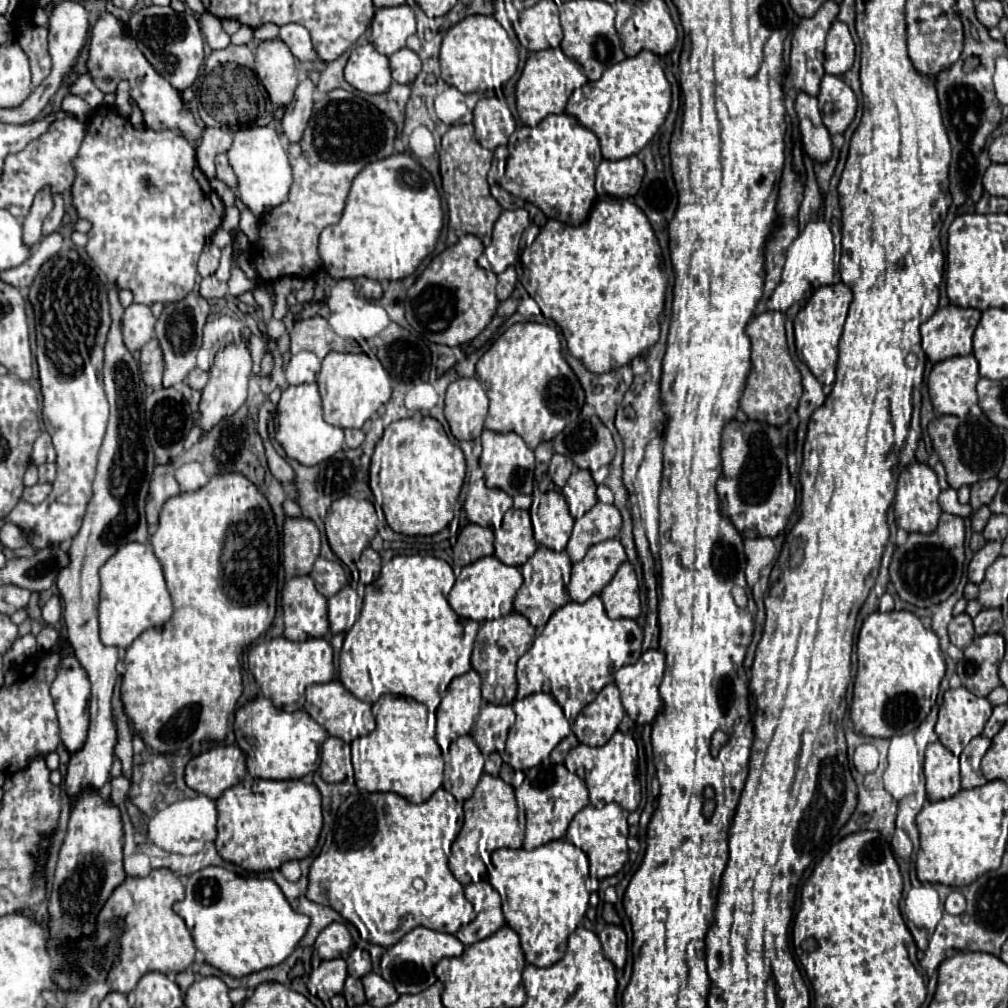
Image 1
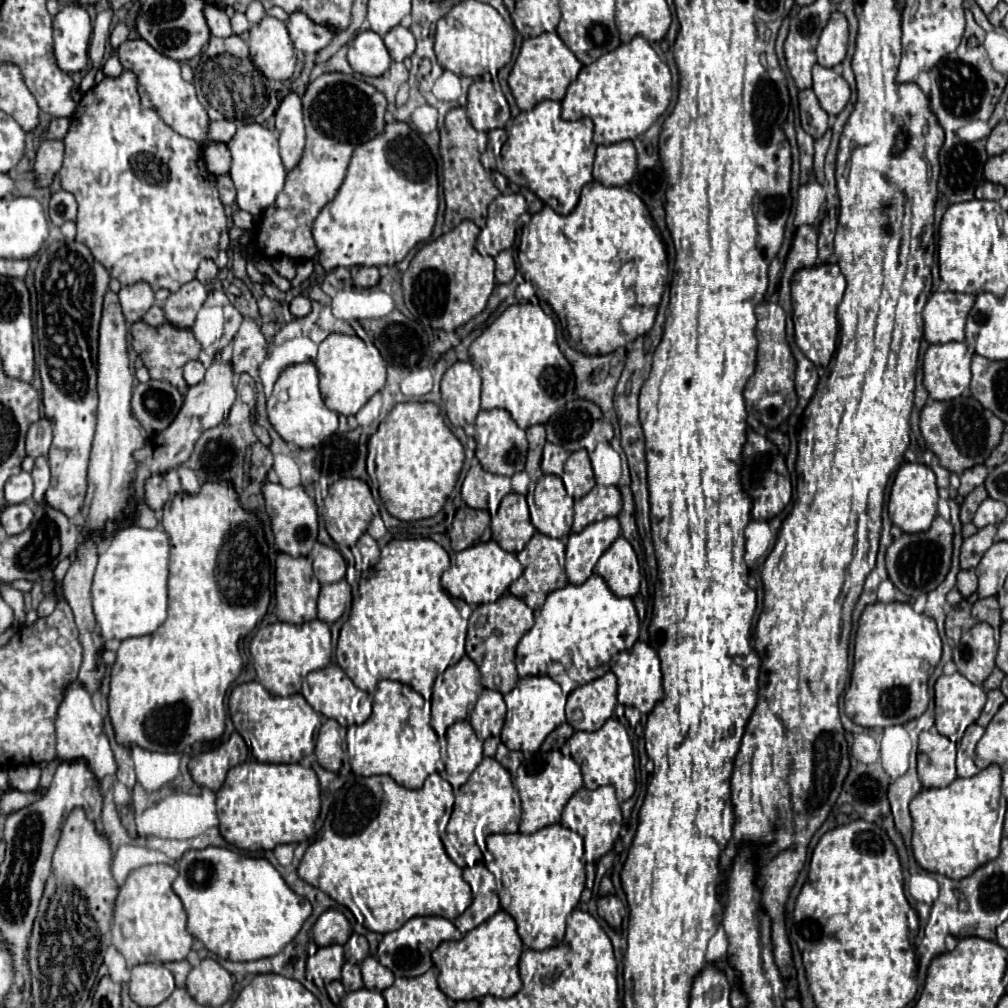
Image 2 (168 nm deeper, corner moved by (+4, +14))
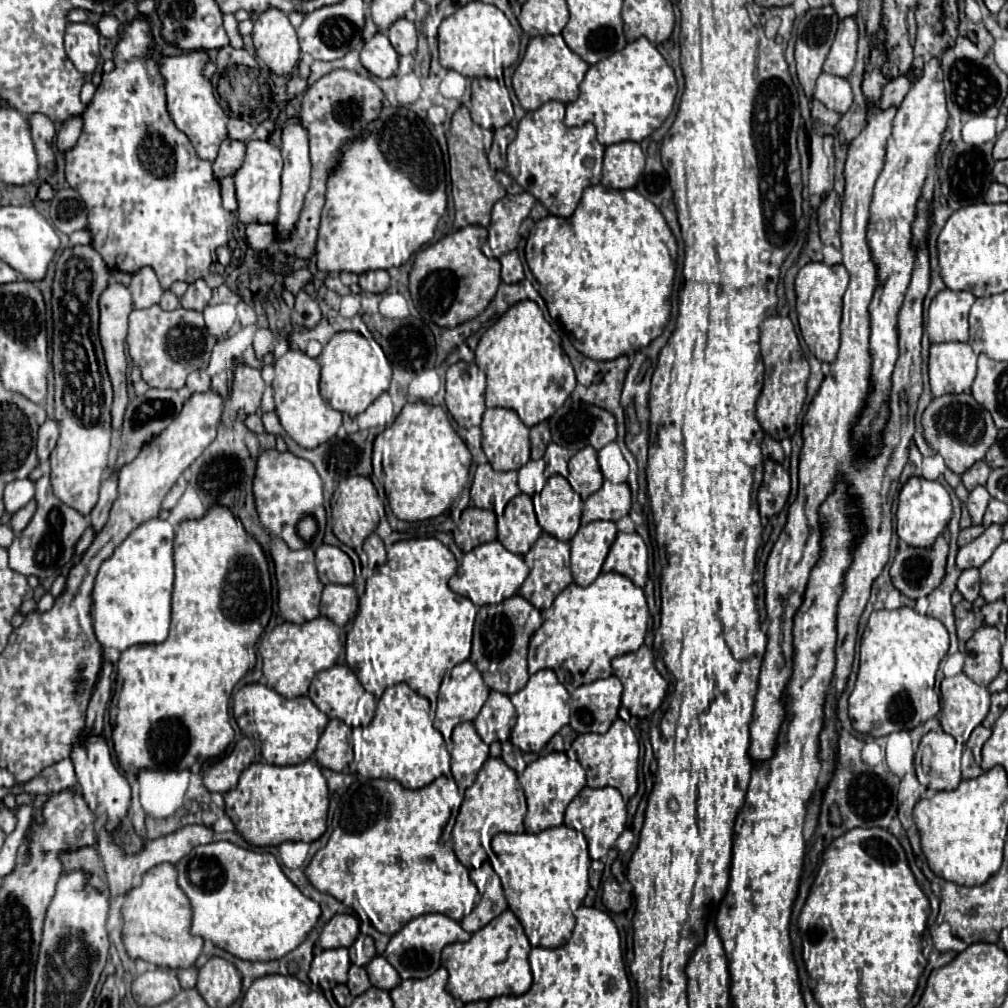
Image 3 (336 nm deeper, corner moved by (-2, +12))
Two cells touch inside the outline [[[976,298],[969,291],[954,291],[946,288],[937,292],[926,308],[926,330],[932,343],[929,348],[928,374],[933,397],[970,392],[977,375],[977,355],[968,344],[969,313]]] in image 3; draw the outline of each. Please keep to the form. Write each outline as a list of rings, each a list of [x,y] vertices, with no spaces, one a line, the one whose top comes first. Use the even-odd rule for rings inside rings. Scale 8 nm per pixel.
[[[946,288],[926,308],[925,324],[931,343],[968,342],[969,313],[976,296]]]
[[[968,342],[930,345],[929,385],[933,397],[970,392],[977,375],[977,355]]]

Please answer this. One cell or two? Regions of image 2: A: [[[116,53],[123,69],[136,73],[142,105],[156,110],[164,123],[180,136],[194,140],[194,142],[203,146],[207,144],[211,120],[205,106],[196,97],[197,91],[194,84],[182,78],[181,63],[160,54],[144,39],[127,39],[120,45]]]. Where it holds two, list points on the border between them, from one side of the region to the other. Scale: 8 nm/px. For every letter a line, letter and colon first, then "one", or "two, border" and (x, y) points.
A: one

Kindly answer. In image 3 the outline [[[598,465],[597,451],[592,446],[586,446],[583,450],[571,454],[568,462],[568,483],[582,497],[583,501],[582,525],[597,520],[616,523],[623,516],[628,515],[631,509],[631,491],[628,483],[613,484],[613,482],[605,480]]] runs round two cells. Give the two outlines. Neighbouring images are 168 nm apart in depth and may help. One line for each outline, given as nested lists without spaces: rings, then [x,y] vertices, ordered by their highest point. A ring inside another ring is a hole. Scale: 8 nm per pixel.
[[[586,446],[583,450],[571,454],[567,480],[574,491],[582,497],[582,501],[586,501],[604,483],[605,478],[598,465],[597,451],[592,446]]]
[[[604,479],[601,488],[583,501],[581,524],[590,524],[597,520],[618,522],[630,512],[630,493],[628,483],[613,484]]]

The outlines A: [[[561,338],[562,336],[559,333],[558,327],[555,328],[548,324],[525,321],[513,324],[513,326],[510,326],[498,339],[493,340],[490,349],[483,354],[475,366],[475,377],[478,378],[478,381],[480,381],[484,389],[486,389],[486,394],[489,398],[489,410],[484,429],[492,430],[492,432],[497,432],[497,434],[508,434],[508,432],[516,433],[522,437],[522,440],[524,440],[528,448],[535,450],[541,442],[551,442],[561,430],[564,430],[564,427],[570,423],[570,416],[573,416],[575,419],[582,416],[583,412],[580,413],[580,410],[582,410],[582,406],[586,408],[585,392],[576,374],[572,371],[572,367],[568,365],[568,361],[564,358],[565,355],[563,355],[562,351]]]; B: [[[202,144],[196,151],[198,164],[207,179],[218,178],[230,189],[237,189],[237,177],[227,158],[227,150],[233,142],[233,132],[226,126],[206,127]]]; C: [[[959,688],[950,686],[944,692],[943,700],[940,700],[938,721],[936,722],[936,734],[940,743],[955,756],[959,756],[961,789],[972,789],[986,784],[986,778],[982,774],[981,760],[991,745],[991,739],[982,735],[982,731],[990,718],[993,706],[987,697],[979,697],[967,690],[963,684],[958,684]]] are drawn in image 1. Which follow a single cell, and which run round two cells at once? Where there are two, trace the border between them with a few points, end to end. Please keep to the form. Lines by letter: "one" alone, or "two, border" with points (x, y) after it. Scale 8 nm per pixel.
A: one
B: two, border (226, 153), (220, 152), (214, 159), (215, 177)
C: two, border (981, 735), (976, 735), (961, 750), (959, 755)

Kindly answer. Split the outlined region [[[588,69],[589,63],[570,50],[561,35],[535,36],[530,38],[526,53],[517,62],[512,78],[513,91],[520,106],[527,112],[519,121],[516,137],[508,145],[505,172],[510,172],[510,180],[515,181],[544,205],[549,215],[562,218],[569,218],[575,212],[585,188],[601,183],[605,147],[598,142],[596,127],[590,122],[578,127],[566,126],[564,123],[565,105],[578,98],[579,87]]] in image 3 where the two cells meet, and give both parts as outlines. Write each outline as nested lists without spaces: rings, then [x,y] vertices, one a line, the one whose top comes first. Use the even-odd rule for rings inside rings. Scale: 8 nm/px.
[[[561,35],[535,36],[530,38],[524,57],[517,62],[512,88],[526,111],[536,110],[548,101],[568,105],[578,98],[579,87],[588,69],[589,63],[570,50]]]
[[[548,101],[536,110],[527,111],[517,127],[517,135],[508,145],[506,174],[525,192],[532,194],[536,201],[546,207],[549,215],[569,218],[582,199],[585,188],[601,183],[601,171],[605,147],[598,142],[596,127],[590,122],[583,126],[566,126],[565,105],[562,102]]]

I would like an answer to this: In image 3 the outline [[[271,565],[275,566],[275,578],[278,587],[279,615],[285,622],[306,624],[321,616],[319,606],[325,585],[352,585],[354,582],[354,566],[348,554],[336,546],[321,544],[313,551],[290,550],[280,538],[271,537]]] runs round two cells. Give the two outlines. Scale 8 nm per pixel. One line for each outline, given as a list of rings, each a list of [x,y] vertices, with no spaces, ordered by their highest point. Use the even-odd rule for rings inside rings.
[[[271,537],[271,565],[275,566],[275,578],[278,587],[279,615],[285,622],[292,624],[306,624],[321,616],[319,606],[325,584],[320,582],[315,562],[315,551],[290,550],[280,538]]]
[[[321,544],[315,550],[317,574],[322,584],[352,585],[354,566],[348,554],[336,546]]]

